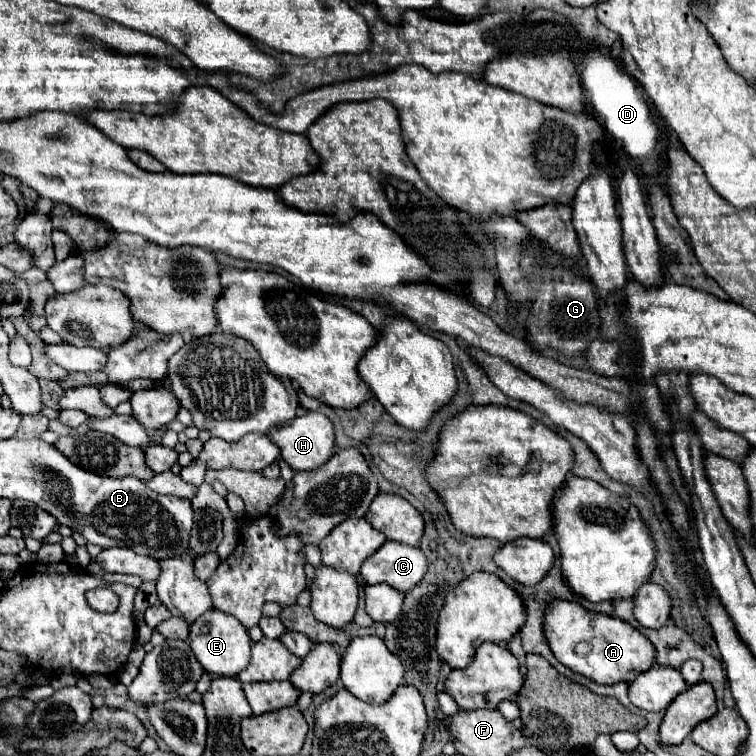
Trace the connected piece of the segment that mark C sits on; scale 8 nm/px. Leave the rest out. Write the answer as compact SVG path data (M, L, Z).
M386 542L360 568L364 584L386 582L396 590L412 590L426 574L428 560L418 546Z

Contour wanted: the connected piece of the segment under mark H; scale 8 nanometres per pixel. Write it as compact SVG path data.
M306 412L304 416L296 416L294 420L290 420L288 424L284 426L278 426L274 430L270 430L270 440L282 450L282 458L292 466L292 470L316 470L318 466L326 464L332 454L334 454L334 426L332 422L322 414L322 412Z

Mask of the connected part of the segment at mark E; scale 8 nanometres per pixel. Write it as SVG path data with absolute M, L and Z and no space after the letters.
M216 608L202 614L190 626L188 644L194 652L194 656L198 658L198 662L202 664L202 668L208 674L214 674L214 676L236 676L250 662L250 644L252 642L250 642L250 636L246 632L246 628L234 616L224 614Z

